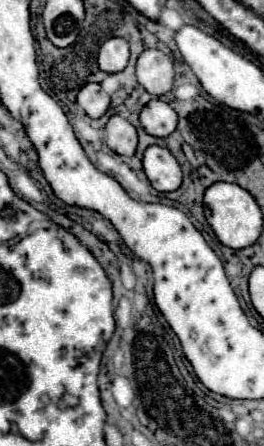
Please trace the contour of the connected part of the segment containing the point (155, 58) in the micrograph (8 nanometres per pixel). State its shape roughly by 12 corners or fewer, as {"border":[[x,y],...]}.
{"border":[[146,49],[136,79],[152,95],[170,93],[172,59]]}

